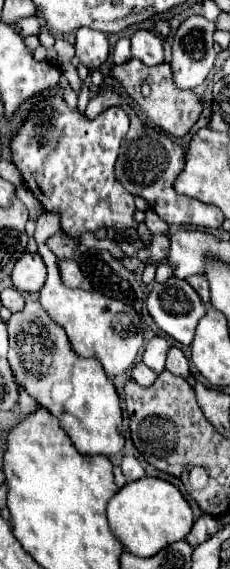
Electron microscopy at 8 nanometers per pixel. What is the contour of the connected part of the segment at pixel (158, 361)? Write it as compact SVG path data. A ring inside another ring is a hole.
M153 336L151 340L147 340L145 344L145 352L143 352L143 364L147 364L151 370L155 370L157 374L161 374L165 370L165 358L167 358L167 340L161 336Z

